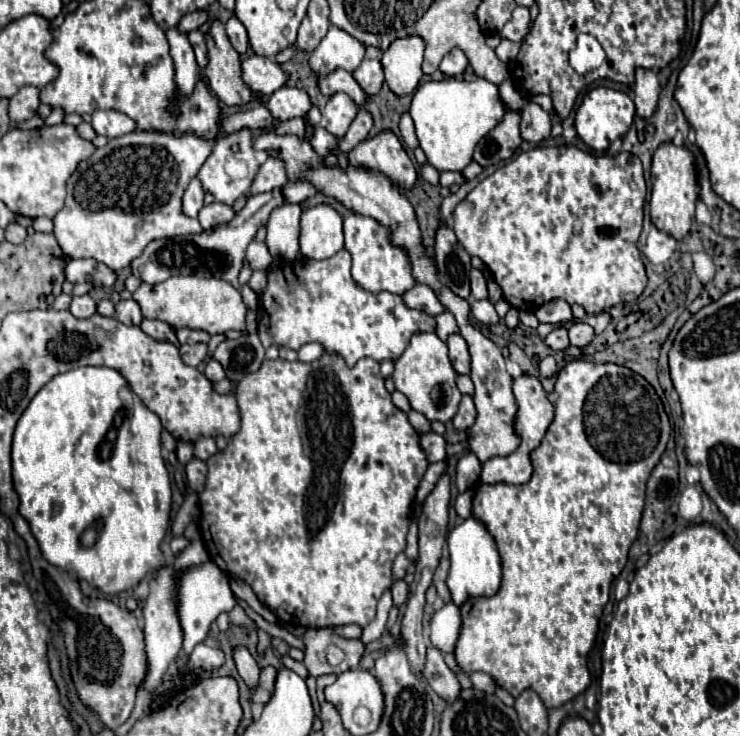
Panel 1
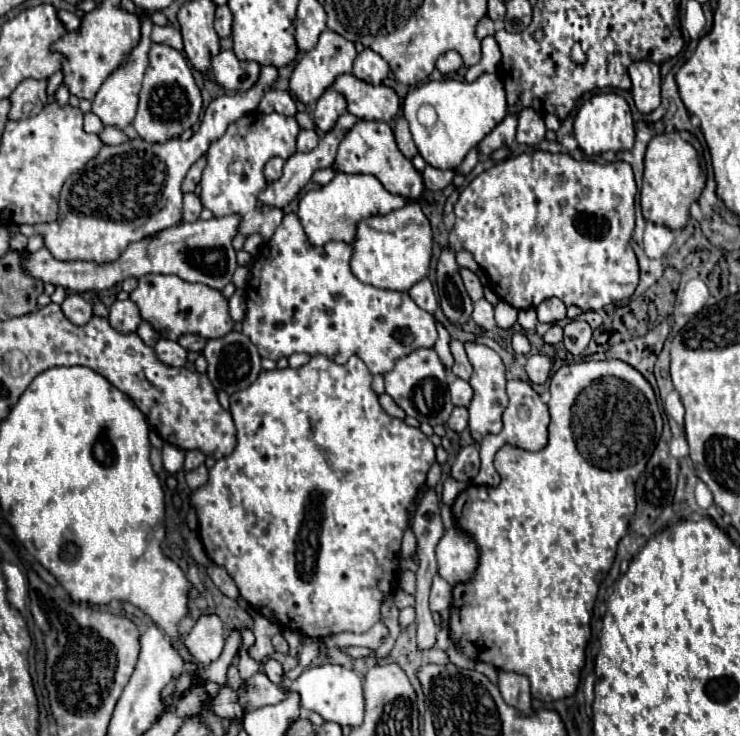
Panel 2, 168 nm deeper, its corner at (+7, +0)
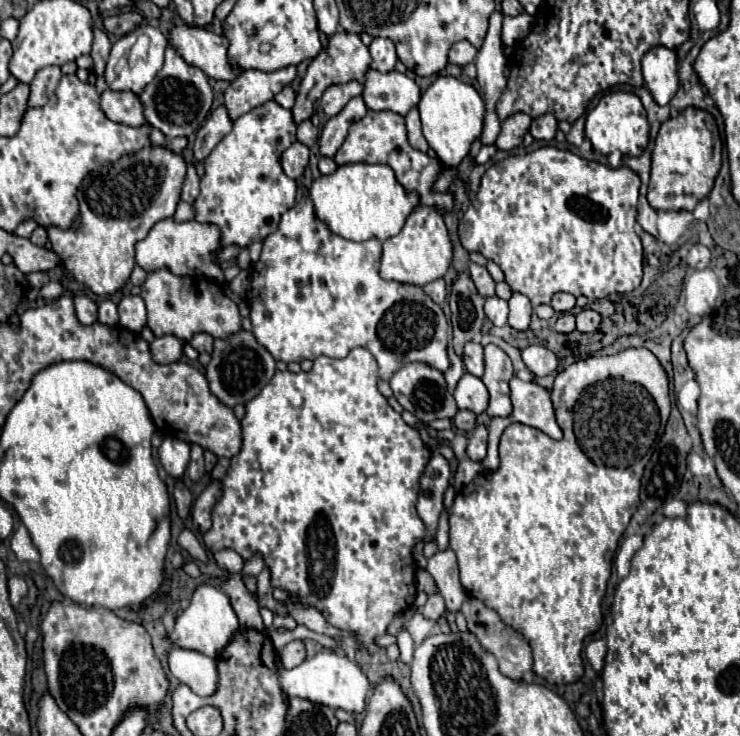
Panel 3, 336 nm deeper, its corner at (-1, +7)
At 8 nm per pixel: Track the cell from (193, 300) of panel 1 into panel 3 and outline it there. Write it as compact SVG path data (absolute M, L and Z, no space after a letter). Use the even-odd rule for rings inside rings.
M163 268L147 274L145 284L141 286L141 298L147 306L147 326L155 336L171 334L183 342L189 342L199 332L211 334L213 338L227 338L241 330L237 304L207 278L175 276L167 268Z

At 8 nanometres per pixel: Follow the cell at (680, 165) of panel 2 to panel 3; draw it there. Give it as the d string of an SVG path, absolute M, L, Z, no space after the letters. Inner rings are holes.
M699 108L681 110L659 128L653 148L653 168L647 200L655 210L693 210L699 200L709 196L719 174L721 160L713 156L713 134L709 130L709 112Z

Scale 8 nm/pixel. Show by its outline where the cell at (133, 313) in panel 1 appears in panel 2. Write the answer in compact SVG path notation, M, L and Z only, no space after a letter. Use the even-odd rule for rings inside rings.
M127 299L127 301L115 301L109 307L109 323L113 329L121 331L121 333L131 333L137 329L137 325L141 323L141 315L137 305Z

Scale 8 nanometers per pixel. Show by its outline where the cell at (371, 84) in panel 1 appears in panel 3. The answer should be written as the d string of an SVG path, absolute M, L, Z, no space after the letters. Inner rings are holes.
M373 38L373 42L369 44L369 54L371 54L371 68L379 72L395 70L397 52L395 44L389 38Z

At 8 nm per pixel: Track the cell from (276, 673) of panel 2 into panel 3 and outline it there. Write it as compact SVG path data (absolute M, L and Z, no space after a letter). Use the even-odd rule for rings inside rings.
M293 640L293 642L289 642L289 644L281 650L281 654L279 654L279 658L281 658L281 662L283 662L285 668L295 668L295 666L299 666L299 664L305 660L305 656L307 656L307 650L305 650L305 642L303 642L303 640Z

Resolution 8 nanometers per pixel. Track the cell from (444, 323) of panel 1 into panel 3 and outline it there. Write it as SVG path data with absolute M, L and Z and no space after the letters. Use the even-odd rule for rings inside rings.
M449 346L449 360L451 360L451 368L449 368L447 374L445 374L445 382L447 382L447 390L453 392L455 386L457 386L457 382L459 382L459 378L461 378L463 372L465 372L465 368L463 368L463 362L459 360L459 356L453 352L451 346Z

